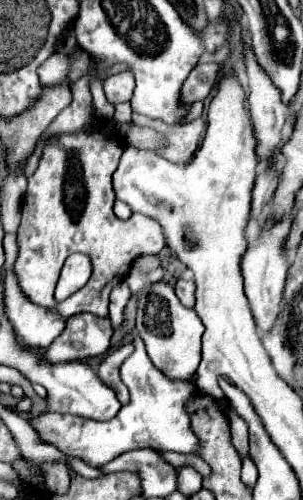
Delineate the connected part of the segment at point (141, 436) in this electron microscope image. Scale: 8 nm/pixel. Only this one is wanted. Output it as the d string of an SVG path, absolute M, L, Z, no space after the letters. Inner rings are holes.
M135 336L135 352L121 366L121 380L129 388L131 400L119 414L109 422L83 420L73 414L41 414L31 420L31 426L43 438L43 442L59 448L63 454L83 460L93 468L101 468L115 460L123 452L151 448L157 452L179 452L189 456L199 456L199 440L191 428L191 418L187 414L187 402L195 394L195 384L191 382L171 382L155 370L147 352L143 350L143 340Z

